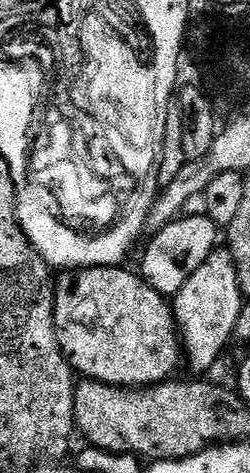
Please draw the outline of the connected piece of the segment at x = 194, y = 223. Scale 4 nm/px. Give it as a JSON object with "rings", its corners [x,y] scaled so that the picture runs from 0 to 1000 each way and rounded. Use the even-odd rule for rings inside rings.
{"rings":[[[824,455],[732,457],[688,465],[640,490],[600,501],[608,507],[592,512],[588,526],[572,533],[572,567],[564,564],[572,590],[644,624],[696,628],[700,619],[724,613],[732,598],[772,579],[772,571],[788,571],[788,562],[804,562],[804,554],[820,554],[820,545],[836,545],[836,537],[864,531],[860,490],[868,493],[864,474]]]}

